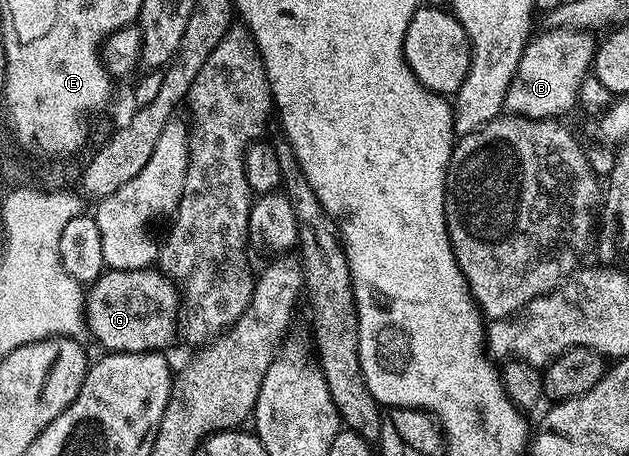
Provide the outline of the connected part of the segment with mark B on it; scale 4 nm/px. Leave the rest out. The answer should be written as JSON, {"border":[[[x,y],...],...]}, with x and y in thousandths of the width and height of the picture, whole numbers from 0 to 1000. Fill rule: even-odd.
{"border":[[[870,66],[863,75],[852,72],[839,92],[828,123],[828,140],[822,140],[822,158],[809,184],[804,239],[830,259],[881,259],[893,261],[908,239],[916,239],[921,219],[921,195],[936,169],[946,134],[949,83],[932,66]]]}

